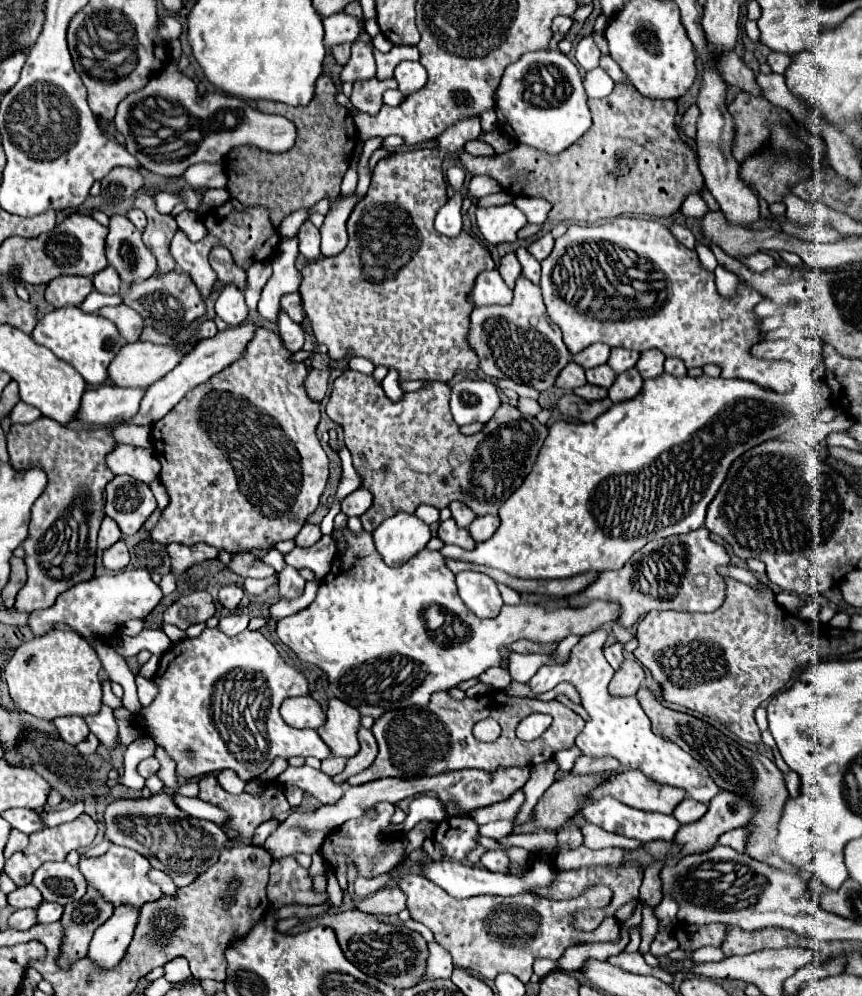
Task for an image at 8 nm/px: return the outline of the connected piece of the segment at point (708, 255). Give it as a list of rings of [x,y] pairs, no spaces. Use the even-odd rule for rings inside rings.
[[[696,242],[695,250],[698,254],[702,267],[708,271],[713,272],[718,263],[710,247],[706,248],[706,246],[702,245],[699,242]]]

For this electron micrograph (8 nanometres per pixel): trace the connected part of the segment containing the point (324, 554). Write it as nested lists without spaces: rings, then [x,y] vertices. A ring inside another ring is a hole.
[[[324,535],[312,547],[296,547],[294,551],[290,551],[286,555],[286,563],[294,569],[308,567],[316,573],[318,579],[322,579],[330,571],[334,557],[336,557],[336,541],[332,535]]]

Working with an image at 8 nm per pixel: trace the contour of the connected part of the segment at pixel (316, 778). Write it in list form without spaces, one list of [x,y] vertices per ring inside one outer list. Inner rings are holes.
[[[308,765],[302,767],[286,767],[284,773],[278,775],[278,783],[282,785],[294,785],[300,787],[302,791],[310,793],[312,797],[316,797],[320,803],[334,803],[342,797],[344,789],[340,785],[334,785],[332,779],[328,775],[324,775],[318,769],[312,769]]]

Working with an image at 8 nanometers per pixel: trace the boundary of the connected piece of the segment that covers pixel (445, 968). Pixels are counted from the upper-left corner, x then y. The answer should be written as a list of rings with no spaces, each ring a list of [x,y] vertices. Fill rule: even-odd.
[[[428,943],[430,947],[430,957],[428,957],[428,967],[426,967],[426,979],[442,977],[448,979],[452,975],[452,957],[446,949],[442,949],[438,943]]]

